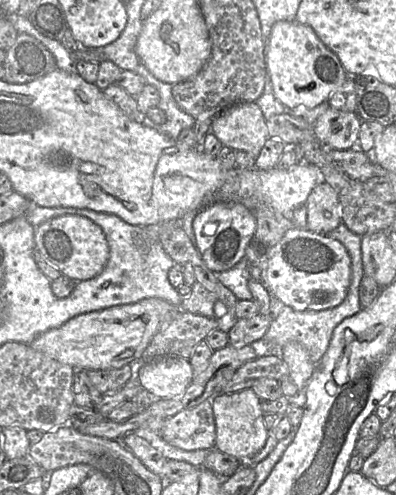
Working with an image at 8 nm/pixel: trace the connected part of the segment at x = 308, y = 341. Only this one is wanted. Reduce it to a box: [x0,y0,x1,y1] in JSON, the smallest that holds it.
[258,222,364,365]

